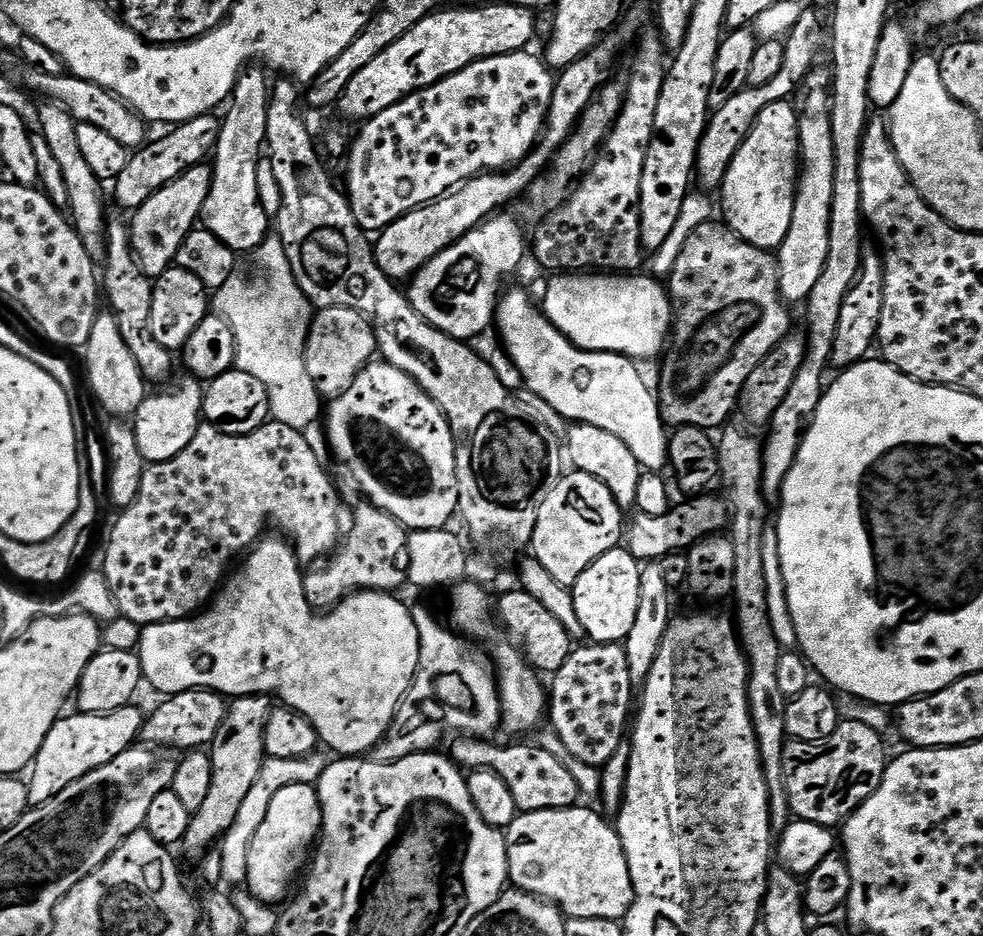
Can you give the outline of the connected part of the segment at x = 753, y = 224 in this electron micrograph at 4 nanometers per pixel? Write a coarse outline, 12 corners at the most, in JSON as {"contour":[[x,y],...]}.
{"contour":[[766,106],[722,185],[723,223],[779,249],[794,218],[797,109]]}

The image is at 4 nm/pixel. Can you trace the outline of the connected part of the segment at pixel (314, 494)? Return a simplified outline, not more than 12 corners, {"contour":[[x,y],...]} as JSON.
{"contour":[[201,423],[148,464],[102,571],[120,616],[197,615],[272,523],[342,539],[305,433]]}

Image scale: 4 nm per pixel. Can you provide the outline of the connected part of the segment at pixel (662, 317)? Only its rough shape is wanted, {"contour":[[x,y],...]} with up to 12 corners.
{"contour":[[646,274],[551,277],[542,311],[585,352],[652,360],[672,301]]}

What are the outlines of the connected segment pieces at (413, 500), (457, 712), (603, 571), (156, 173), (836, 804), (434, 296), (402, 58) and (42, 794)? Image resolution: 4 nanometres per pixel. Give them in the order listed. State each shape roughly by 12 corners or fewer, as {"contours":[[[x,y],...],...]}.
{"contours":[[[373,359],[326,408],[363,499],[416,531],[460,507],[444,412]],[[413,605],[419,664],[374,749],[393,764],[502,722],[491,665]],[[610,549],[574,582],[593,644],[618,644],[638,611],[641,561]],[[199,116],[133,151],[114,181],[135,210],[213,155],[221,121]],[[841,719],[822,742],[789,739],[795,819],[843,825],[878,790],[885,737]],[[497,214],[419,268],[406,295],[427,324],[472,342],[526,256]],[[522,6],[437,10],[350,78],[363,122],[479,60],[522,52]],[[136,706],[65,715],[32,761],[29,805],[137,743]]]}

